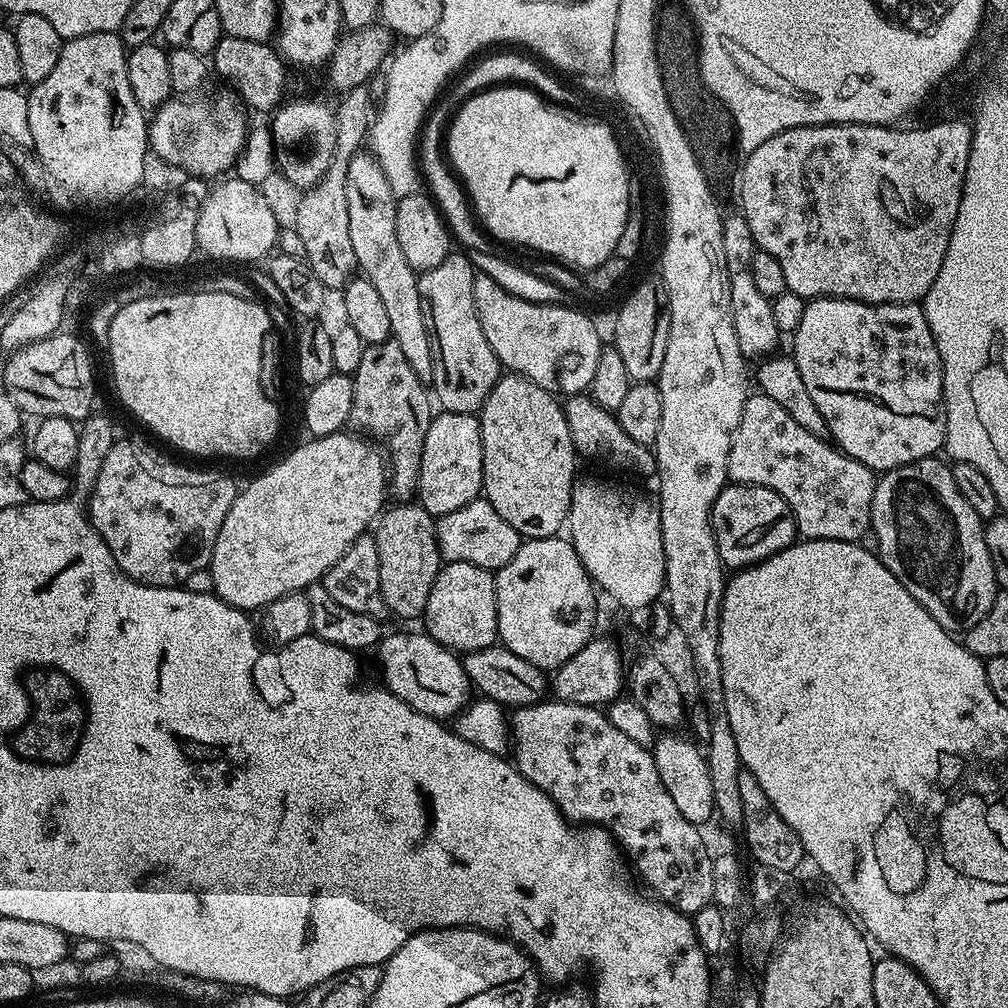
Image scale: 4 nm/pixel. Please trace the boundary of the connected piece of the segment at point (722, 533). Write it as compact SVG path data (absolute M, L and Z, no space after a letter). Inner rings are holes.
M725 484L712 507L712 533L721 561L728 570L761 564L798 540L791 506L774 490L757 484Z

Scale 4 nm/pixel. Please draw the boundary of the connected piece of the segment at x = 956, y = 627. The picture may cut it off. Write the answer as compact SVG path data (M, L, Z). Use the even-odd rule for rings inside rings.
M927 456L918 462L898 466L883 473L877 479L872 503L870 530L878 534L880 561L910 590L912 597L919 602L946 631L963 634L973 628L990 610L996 601L998 585L994 574L994 562L984 537L985 521L962 498L958 486L954 486L954 474L943 459Z

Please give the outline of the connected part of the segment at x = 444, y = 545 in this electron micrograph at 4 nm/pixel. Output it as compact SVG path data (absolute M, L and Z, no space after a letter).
M483 498L471 500L462 510L454 510L454 514L439 517L436 522L436 537L440 547L441 561L453 564L454 562L470 562L479 568L498 570L518 554L522 538L494 506Z

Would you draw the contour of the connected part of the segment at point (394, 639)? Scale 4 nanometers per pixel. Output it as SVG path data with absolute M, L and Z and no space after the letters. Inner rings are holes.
M423 630L385 635L378 645L383 687L393 692L414 710L444 722L459 716L470 703L470 685L463 659L451 648L444 648Z

